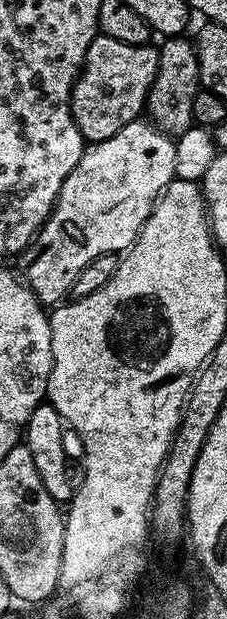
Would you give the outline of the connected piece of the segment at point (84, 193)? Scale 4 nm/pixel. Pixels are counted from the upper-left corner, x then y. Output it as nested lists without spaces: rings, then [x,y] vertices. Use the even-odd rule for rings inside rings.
[[[139,118],[128,122],[112,138],[95,140],[83,151],[76,170],[64,178],[60,194],[54,199],[50,217],[42,223],[34,240],[20,254],[20,261],[26,267],[24,283],[34,291],[34,296],[44,306],[57,306],[71,295],[70,287],[78,280],[78,275],[93,260],[106,256],[109,252],[125,253],[131,248],[140,234],[144,222],[150,217],[154,204],[162,191],[175,179],[176,150],[175,141],[165,132],[159,132],[153,123]]]

